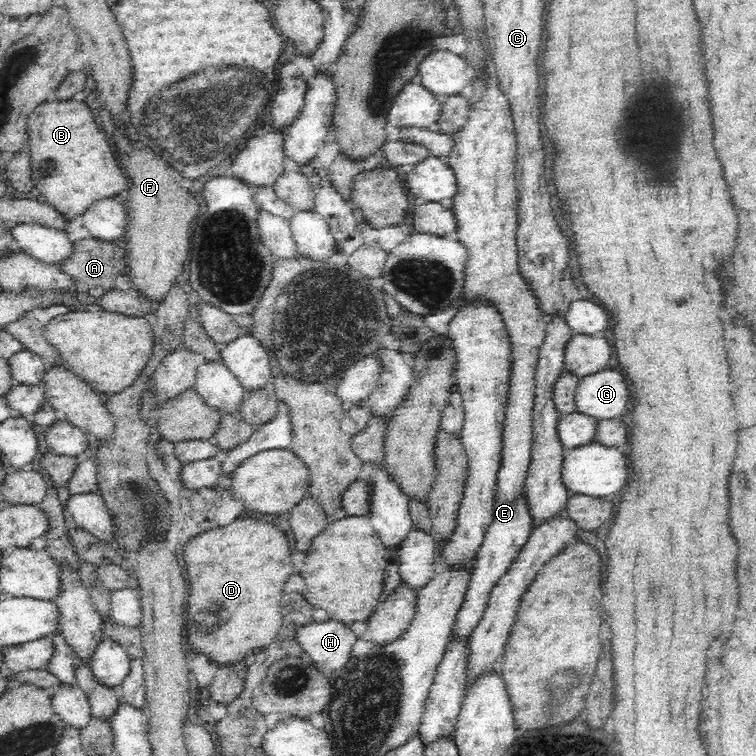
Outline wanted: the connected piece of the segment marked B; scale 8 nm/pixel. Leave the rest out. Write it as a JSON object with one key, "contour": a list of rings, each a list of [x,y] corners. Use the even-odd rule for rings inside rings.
{"contour":[[[70,72],[62,81],[55,91],[55,100],[40,102],[30,112],[27,120],[27,149],[31,158],[34,187],[45,202],[72,219],[100,198],[115,197],[127,190],[129,179],[116,163],[116,155],[106,135],[100,132],[98,122],[94,122],[90,112],[94,104],[90,98],[82,102],[72,99],[78,91],[86,88],[86,72]]]}

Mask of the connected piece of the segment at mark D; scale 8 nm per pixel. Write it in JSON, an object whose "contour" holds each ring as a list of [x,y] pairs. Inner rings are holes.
{"contour":[[[238,516],[230,524],[201,532],[183,544],[182,559],[189,580],[187,644],[218,664],[208,692],[212,700],[225,706],[242,692],[247,670],[245,657],[268,646],[282,626],[280,599],[286,580],[294,572],[288,539],[283,530],[270,522]],[[204,614],[216,614],[216,620],[206,624]]]}

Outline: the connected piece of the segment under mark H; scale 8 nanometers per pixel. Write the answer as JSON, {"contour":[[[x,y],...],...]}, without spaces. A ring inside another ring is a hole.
{"contour":[[[329,619],[300,625],[295,639],[320,670],[341,671],[351,659],[358,638],[346,623]]]}

